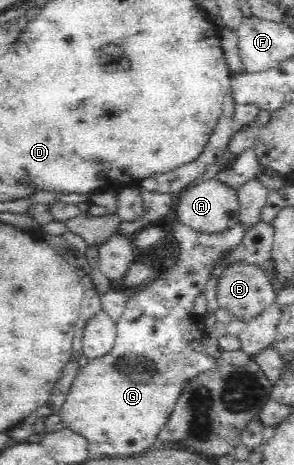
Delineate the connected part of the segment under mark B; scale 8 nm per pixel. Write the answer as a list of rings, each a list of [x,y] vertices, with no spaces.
[[[234,262],[226,264],[225,270],[220,273],[217,285],[217,302],[220,307],[229,310],[236,319],[248,322],[260,312],[264,312],[264,307],[275,302],[278,293],[278,286],[269,272],[264,272],[260,264],[247,264],[244,262]]]

